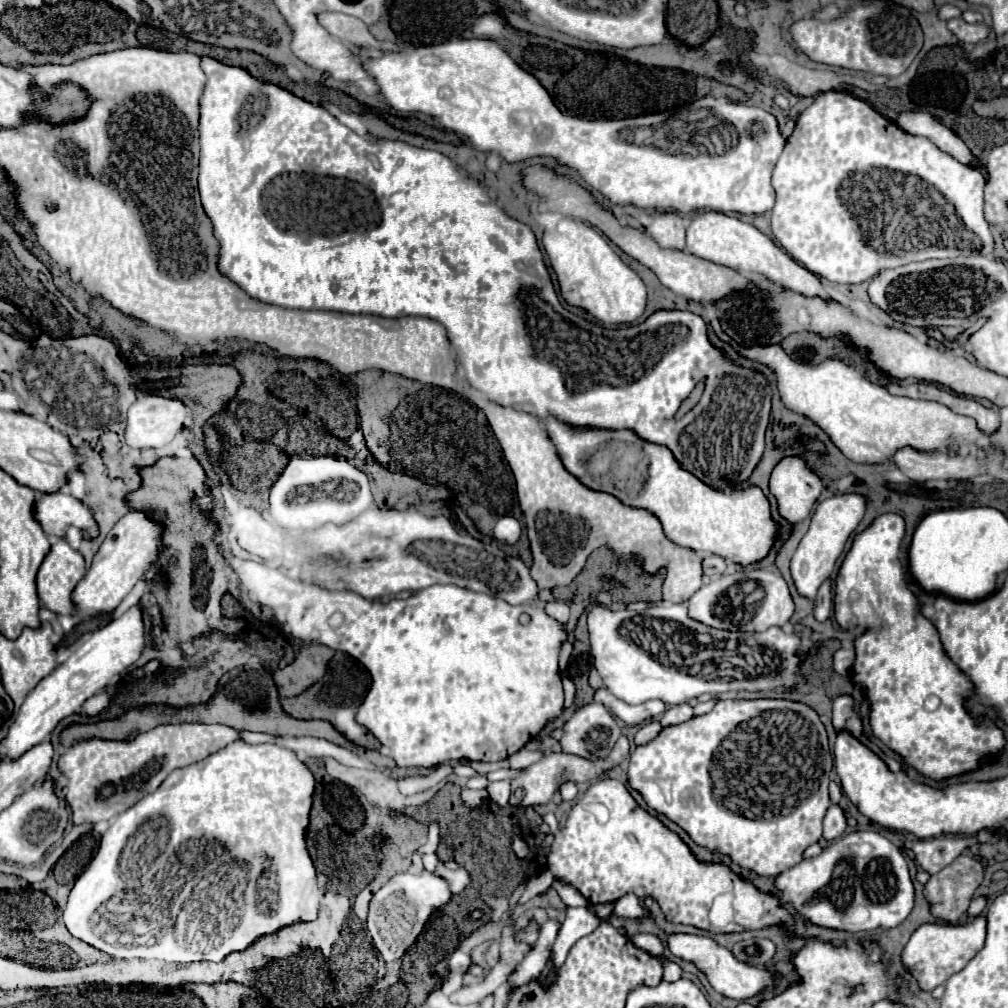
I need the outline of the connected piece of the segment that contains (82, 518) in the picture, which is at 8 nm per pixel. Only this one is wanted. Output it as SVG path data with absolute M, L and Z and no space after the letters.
M65 492L39 496L37 520L41 520L41 528L45 528L47 536L51 538L65 538L71 526L79 528L85 538L95 538L99 534L99 526L91 510Z

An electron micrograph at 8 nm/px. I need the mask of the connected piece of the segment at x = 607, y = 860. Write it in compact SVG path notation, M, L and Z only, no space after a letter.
M611 778L599 780L587 790L583 798L577 800L577 804L573 806L567 818L565 828L561 828L555 834L555 840L551 844L549 870L553 872L555 878L573 884L591 904L609 904L629 892L633 892L637 898L643 898L643 890L645 890L645 896L651 896L659 904L659 908L663 910L669 922L691 924L711 934L713 930L743 932L743 930L761 930L769 926L783 926L785 936L789 940L797 938L795 914L789 908L781 906L779 894L761 892L753 882L743 880L739 874L735 874L729 866L721 862L697 860L695 854L689 850L689 846L681 840L681 836L669 830L659 818L643 810L629 794L625 784L621 784L619 780L611 780Z

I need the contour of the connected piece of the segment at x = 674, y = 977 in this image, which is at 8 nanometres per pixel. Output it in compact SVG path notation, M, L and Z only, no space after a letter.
M665 960L665 976L663 976L663 980L665 982L677 982L681 976L683 976L683 970L677 964Z

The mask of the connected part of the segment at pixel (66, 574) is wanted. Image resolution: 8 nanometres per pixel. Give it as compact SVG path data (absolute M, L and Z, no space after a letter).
M67 540L53 544L37 574L37 592L41 604L55 614L71 616L75 612L71 594L79 580L85 578L85 574L87 568L83 556L73 550Z

